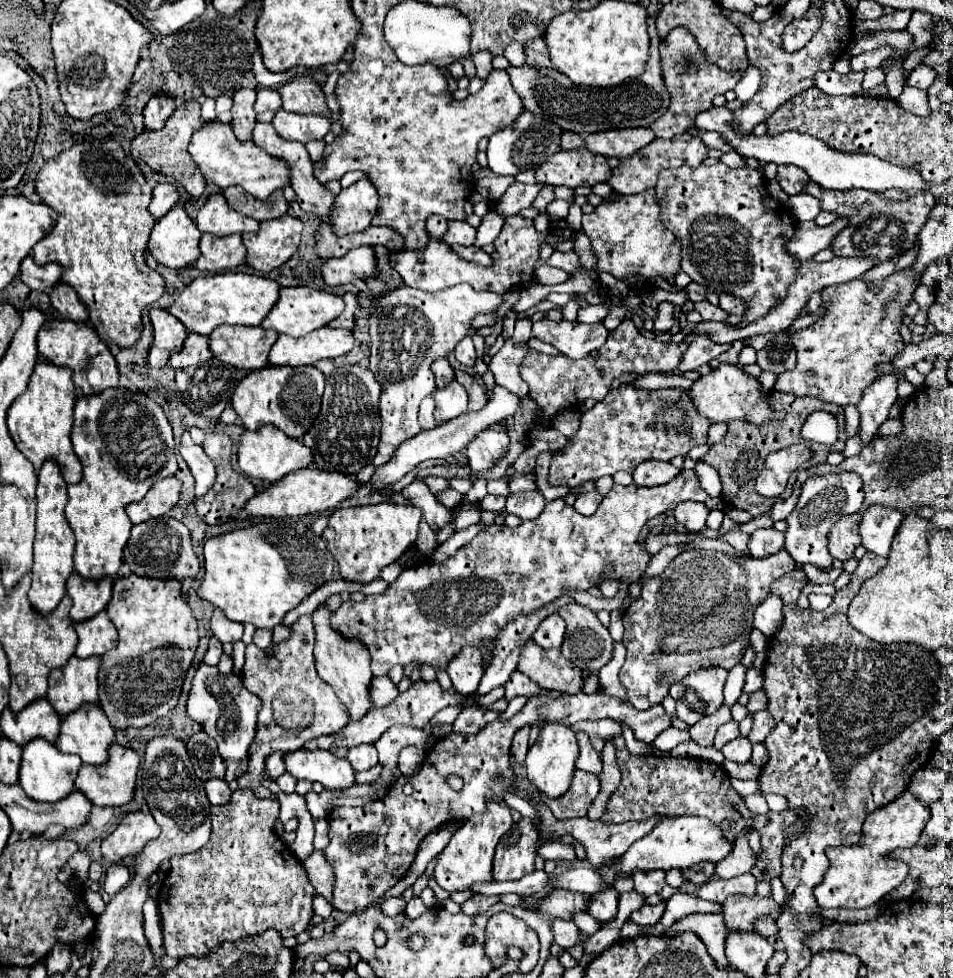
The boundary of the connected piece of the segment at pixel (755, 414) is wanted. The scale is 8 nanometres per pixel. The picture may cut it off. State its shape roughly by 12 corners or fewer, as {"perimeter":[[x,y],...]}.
{"perimeter":[[721,365],[691,387],[695,407],[717,421],[783,419],[761,383]]}

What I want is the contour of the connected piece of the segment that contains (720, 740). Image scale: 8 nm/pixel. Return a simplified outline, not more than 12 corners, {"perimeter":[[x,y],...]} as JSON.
{"perimeter":[[729,721],[719,727],[713,747],[721,749],[739,737],[739,725]]}

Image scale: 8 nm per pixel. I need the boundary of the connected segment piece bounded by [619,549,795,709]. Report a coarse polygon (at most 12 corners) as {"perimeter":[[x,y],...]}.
{"perimeter":[[683,551],[623,613],[619,681],[661,703],[731,671],[771,581],[765,559]]}

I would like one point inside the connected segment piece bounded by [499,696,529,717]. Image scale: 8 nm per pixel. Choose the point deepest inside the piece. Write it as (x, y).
(515, 704)

